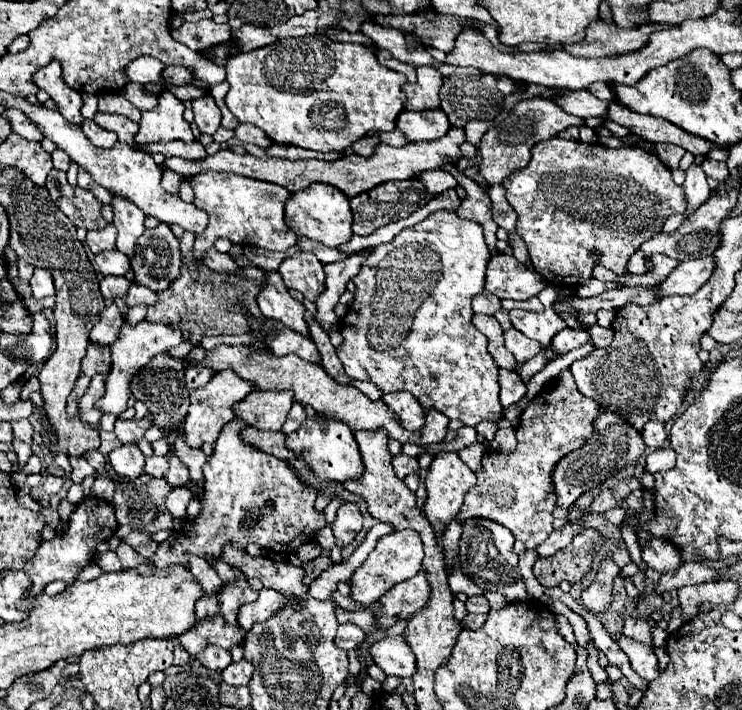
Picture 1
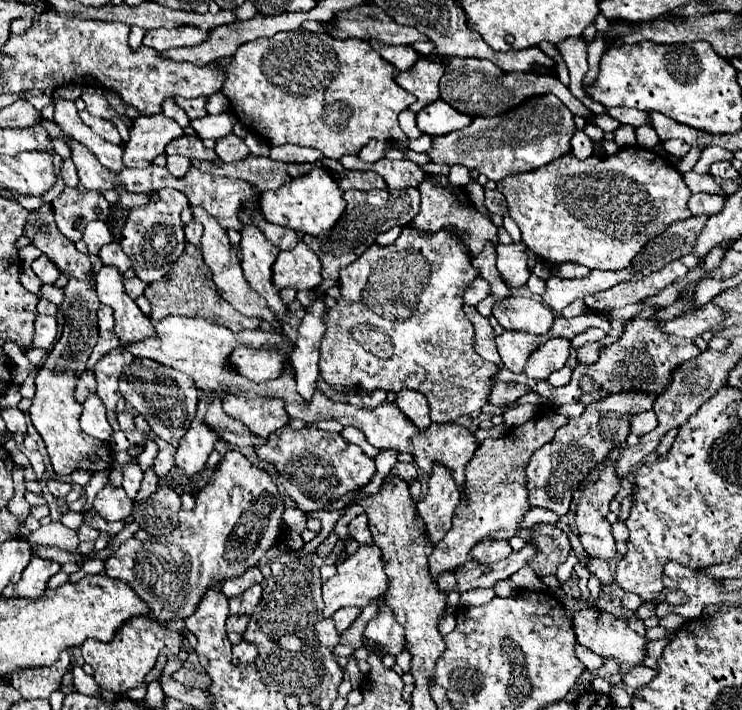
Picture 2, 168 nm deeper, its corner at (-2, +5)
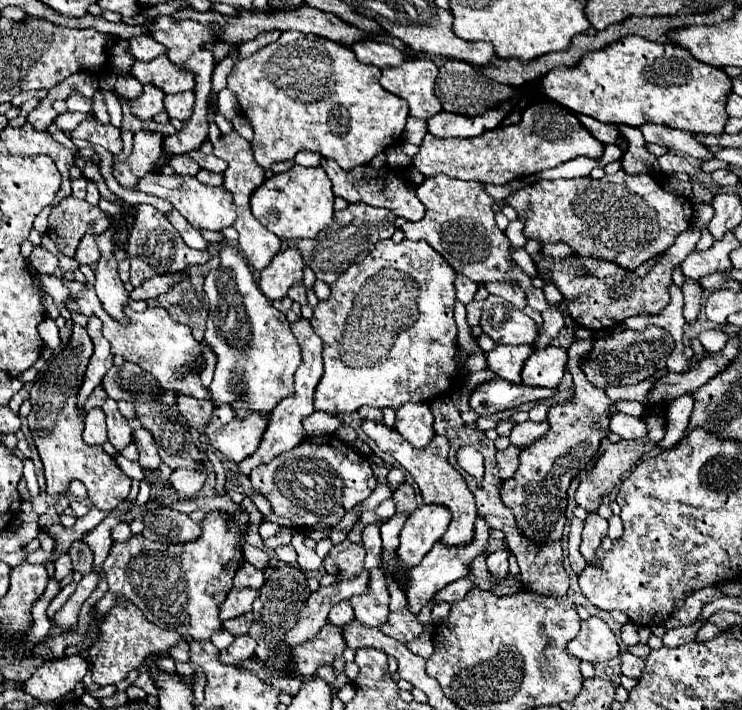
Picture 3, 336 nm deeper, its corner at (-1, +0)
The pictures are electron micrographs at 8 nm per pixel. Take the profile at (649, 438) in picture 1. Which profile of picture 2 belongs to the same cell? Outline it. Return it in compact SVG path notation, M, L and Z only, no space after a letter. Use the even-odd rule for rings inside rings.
M646 411L646 413L636 415L636 417L632 417L632 433L638 437L644 437L652 429L656 429L656 425L658 425L656 421L658 419L654 417L654 411Z

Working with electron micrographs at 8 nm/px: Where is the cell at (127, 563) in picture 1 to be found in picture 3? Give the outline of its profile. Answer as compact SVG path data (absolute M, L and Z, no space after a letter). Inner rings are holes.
M211 512L201 522L203 534L187 544L159 544L147 540L143 534L133 534L127 542L113 542L105 560L105 574L109 580L109 592L105 602L97 602L99 614L107 614L119 594L125 594L143 614L159 628L177 630L191 640L209 640L223 622L219 618L219 606L225 594L233 586L235 570L243 560L239 546L245 532L241 532L237 520L227 520L223 512Z

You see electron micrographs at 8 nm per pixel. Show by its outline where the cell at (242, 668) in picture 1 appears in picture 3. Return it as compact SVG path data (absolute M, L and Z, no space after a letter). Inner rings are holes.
M249 634L235 636L233 644L219 652L219 662L239 664L239 662L243 662L243 660L247 660L247 658L251 658L255 654L255 646L257 646L257 642Z

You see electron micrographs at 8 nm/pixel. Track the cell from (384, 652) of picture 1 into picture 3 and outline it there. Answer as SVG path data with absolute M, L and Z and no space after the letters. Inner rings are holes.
M381 568L369 570L369 592L353 596L349 602L355 610L355 620L365 626L379 626L387 622L389 616L389 592L385 588L385 576Z

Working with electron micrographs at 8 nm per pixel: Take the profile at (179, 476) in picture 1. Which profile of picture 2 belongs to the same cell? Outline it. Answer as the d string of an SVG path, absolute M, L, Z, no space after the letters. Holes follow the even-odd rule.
M156 437L156 443L158 443L158 447L160 447L160 453L158 453L158 457L154 459L154 471L156 471L158 477L164 477L164 475L168 475L168 473L172 471L172 467L174 467L176 447L166 445L166 441L162 441L162 439L158 439L158 437Z

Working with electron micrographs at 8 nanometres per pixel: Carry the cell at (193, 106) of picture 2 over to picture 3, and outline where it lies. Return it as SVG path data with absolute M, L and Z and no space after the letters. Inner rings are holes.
M181 92L181 94L165 94L165 112L169 118L179 118L187 120L193 114L193 92Z

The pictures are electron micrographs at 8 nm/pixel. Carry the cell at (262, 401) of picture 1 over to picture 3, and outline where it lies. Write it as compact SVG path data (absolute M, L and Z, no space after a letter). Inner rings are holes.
M225 404L213 410L205 436L215 450L233 462L241 462L257 450L267 422L269 418L259 414L251 414L247 420L237 420L231 406Z

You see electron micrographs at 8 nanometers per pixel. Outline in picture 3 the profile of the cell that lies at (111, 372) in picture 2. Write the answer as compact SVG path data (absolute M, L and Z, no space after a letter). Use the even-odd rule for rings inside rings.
M107 398L105 404L103 404L103 410L105 410L105 416L107 416L107 438L115 446L117 452L123 452L123 448L127 444L131 444L133 430L129 428L127 420L121 416L115 400Z

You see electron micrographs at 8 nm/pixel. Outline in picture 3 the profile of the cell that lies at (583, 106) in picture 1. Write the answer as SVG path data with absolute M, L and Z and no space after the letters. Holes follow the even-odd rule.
M649 124L649 126L641 128L641 132L643 132L647 142L667 146L673 152L681 152L681 154L687 154L687 156L693 156L699 160L711 160L713 158L713 154L707 150L707 146L697 142L693 132L671 130L671 128L657 126L657 124Z

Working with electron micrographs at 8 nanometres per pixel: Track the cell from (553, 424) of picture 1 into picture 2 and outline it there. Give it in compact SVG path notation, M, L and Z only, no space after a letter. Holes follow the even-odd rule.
M538 411L536 417L528 419L524 425L510 429L504 437L486 439L476 449L474 457L466 465L466 501L460 501L456 515L452 519L452 529L430 553L430 573L436 579L438 573L456 569L470 561L468 551L484 537L509 540L520 533L520 523L524 515L532 509L526 489L526 461L532 457L534 449L550 443L556 431L566 425L566 415Z

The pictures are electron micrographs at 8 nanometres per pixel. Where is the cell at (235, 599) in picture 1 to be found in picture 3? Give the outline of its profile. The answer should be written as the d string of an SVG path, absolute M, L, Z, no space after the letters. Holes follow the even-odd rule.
M243 562L241 570L237 570L237 574L233 576L233 588L243 590L243 588L255 588L259 590L265 584L265 576L261 570L257 570L251 562Z

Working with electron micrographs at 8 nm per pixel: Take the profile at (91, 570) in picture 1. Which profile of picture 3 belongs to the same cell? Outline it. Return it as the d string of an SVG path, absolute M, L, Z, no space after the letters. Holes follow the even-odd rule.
M55 547L49 552L38 549L35 552L28 554L26 562L31 564L45 564L53 559L54 554Z

